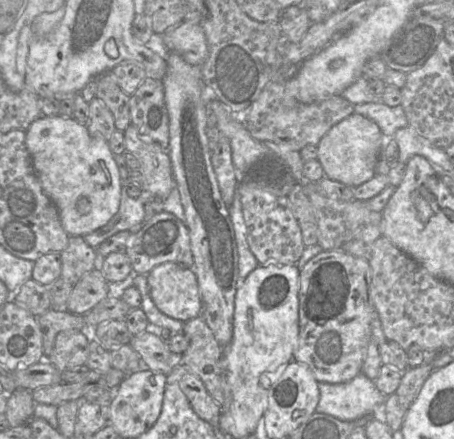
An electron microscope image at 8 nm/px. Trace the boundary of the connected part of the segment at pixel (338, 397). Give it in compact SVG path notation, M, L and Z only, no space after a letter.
M363 372L344 383L318 382L319 402L316 412L328 414L341 421L354 421L372 414L383 419L385 396Z

